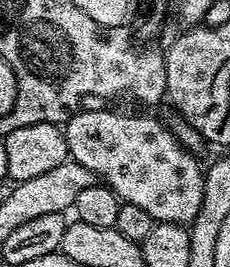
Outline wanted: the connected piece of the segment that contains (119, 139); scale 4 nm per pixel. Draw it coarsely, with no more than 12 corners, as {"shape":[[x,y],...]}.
{"shape":[[84,108],[62,129],[153,223],[191,224],[204,170],[158,119]]}

